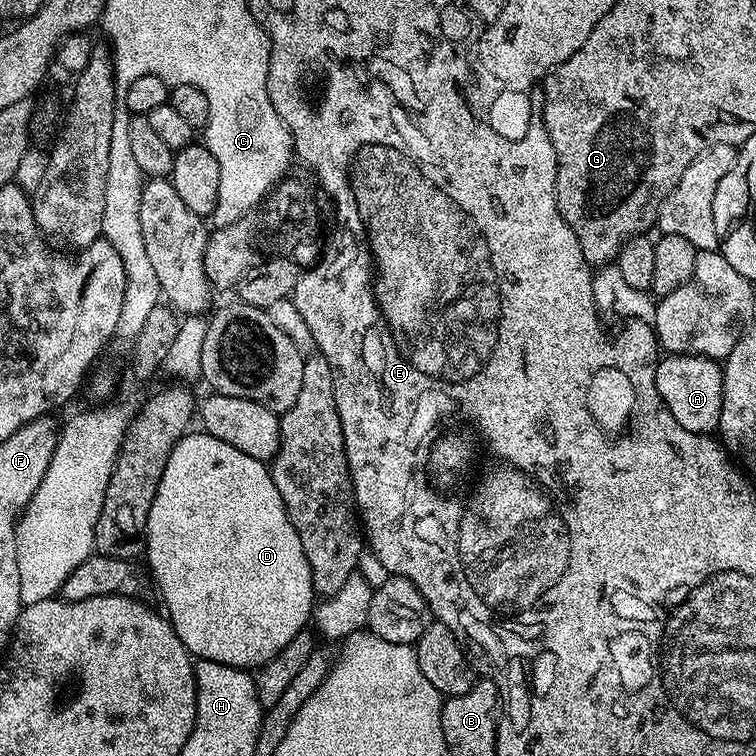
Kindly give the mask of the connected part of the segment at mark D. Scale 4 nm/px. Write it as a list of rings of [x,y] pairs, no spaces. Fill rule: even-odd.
[[[203,430],[189,431],[172,448],[170,458],[166,462],[166,470],[162,470],[162,482],[158,482],[158,494],[150,506],[148,519],[148,539],[146,541],[146,568],[154,581],[154,588],[160,591],[164,599],[163,611],[172,623],[172,629],[192,653],[196,660],[222,662],[226,666],[245,670],[259,669],[260,665],[270,662],[294,634],[305,631],[313,619],[314,593],[312,591],[312,575],[310,562],[306,562],[306,554],[302,550],[302,542],[298,539],[298,530],[290,522],[286,514],[286,506],[282,502],[282,494],[278,494],[278,486],[274,486],[274,478],[269,465],[258,458],[250,458],[250,454],[242,454],[242,450],[234,450],[230,442],[222,442]]]

